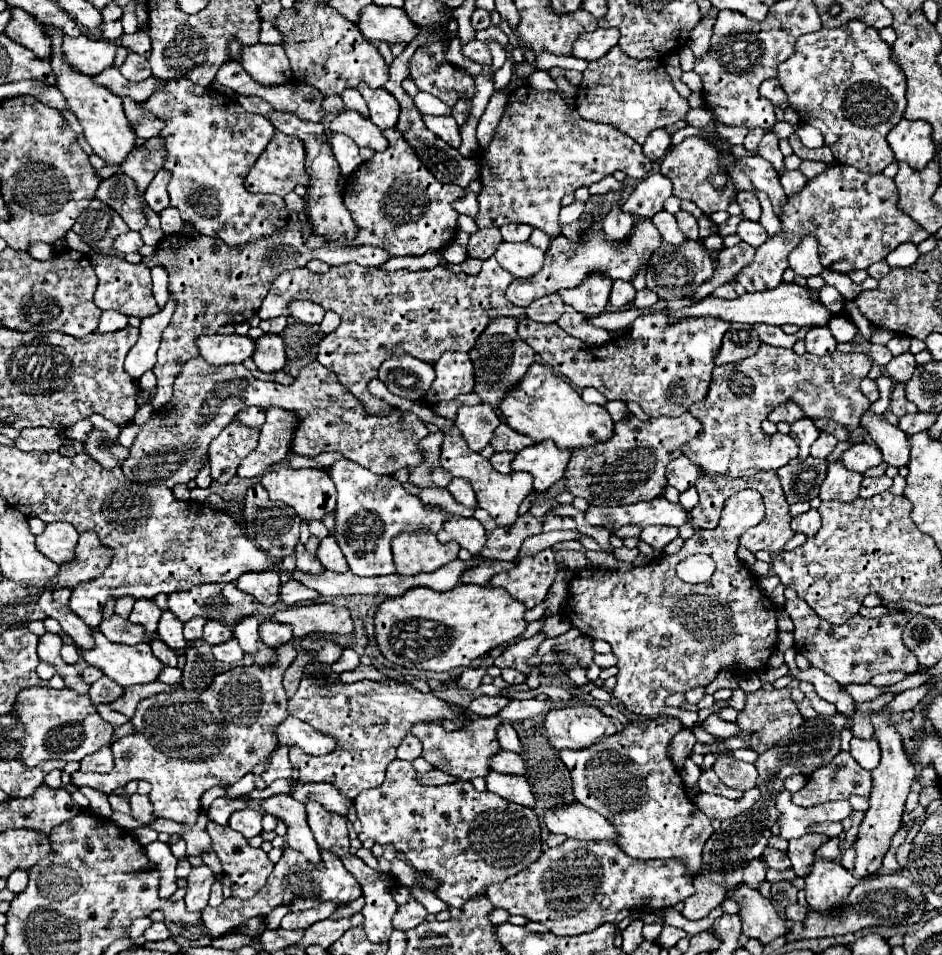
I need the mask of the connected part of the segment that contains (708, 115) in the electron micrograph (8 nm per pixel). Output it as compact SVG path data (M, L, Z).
M695 108L695 110L689 110L689 116L685 116L685 122L691 124L691 126L709 126L713 122L713 112L709 108Z

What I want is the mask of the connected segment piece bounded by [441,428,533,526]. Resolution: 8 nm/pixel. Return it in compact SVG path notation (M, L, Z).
M453 428L451 434L445 434L443 446L441 446L441 466L451 472L453 476L461 476L473 484L473 490L477 494L477 502L483 510L491 514L491 518L497 522L497 526L509 526L517 520L517 510L521 502L533 492L533 476L529 472L511 472L511 474L499 474L493 470L491 462L477 452L473 452L457 428Z

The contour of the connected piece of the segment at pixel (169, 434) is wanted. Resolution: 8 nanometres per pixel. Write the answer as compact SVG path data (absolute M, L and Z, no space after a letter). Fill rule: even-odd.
M197 356L187 360L175 376L171 402L155 410L151 420L141 426L141 432L129 448L129 458L121 464L125 478L149 478L149 486L165 484L167 488L187 484L197 476L209 442L247 406L279 406L297 412L299 426L291 444L293 452L313 456L333 450L369 468L373 474L395 474L401 468L419 466L423 460L419 440L429 434L427 426L409 410L391 408L387 414L367 414L363 404L341 386L335 372L317 360L307 364L291 386L283 386L253 378L243 364L213 366Z

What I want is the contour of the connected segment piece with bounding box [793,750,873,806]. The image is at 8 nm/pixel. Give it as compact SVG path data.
M839 752L833 762L815 770L805 788L793 794L797 806L813 806L829 800L847 800L851 794L869 798L873 790L871 772L865 772L849 752Z

